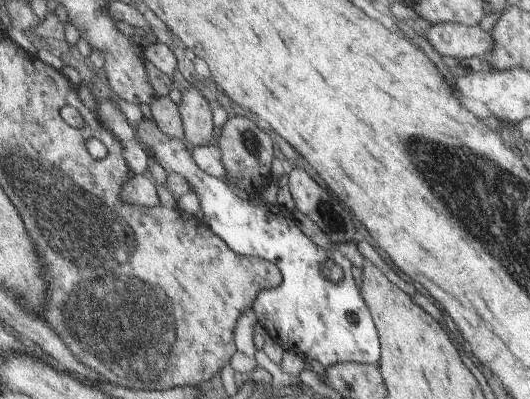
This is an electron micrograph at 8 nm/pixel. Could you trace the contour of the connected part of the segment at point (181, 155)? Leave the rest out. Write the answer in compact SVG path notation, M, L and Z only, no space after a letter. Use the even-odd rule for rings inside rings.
M142 119L137 123L137 133L155 158L156 161L167 174L175 173L184 176L190 183L193 191L200 200L202 206L202 220L206 222L238 255L254 256L278 266L281 273L281 281L274 288L268 291L262 290L257 293L254 305L251 308L257 317L257 322L265 329L266 333L280 343L284 351L293 351L304 359L306 357L316 359L323 367L340 364L342 362L356 362L363 364L376 363L379 356L379 339L370 312L366 304L358 295L358 287L352 281L350 275L350 261L344 259L340 252L332 249L330 253L320 253L320 248L314 245L296 225L294 212L288 211L279 205L273 206L268 203L264 205L252 205L250 199L242 200L228 187L224 179L211 176L204 168L198 165L194 159L191 147L186 140L169 136L161 131L161 127L154 119ZM326 259L332 259L342 269L344 279L339 283L326 281L320 271L320 266Z

